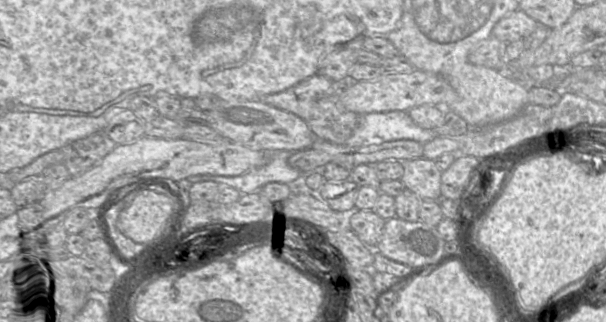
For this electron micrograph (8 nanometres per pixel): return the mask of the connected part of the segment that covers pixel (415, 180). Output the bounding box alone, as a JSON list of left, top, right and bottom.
[401,157,441,200]

